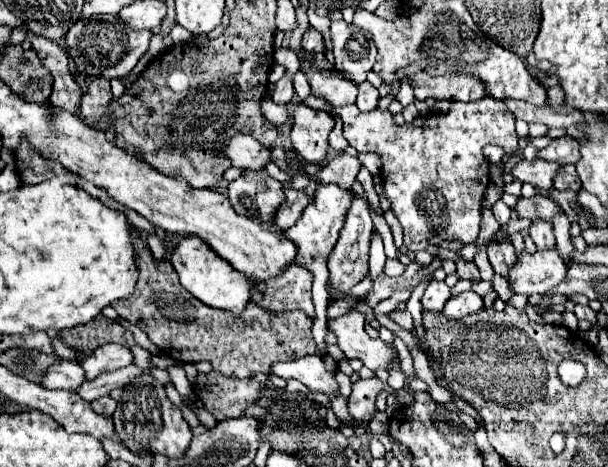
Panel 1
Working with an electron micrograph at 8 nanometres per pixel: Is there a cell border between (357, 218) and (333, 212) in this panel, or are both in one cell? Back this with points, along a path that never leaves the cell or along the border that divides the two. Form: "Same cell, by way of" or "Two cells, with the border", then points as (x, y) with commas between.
Two cells, with the border (327, 284), (327, 260), (339, 239), (352, 204), (352, 199), (355, 196)

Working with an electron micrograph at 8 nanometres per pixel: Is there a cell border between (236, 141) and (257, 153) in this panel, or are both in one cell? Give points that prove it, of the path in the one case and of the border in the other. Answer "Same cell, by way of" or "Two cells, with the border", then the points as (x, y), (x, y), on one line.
Same cell, by way of (253, 150)

